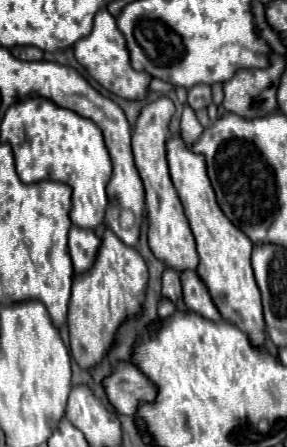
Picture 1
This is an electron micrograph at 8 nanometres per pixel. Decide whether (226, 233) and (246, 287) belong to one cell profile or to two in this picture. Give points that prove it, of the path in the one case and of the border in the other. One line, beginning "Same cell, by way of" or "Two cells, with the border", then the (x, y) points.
Same cell, by way of (233, 273), (242, 281)

